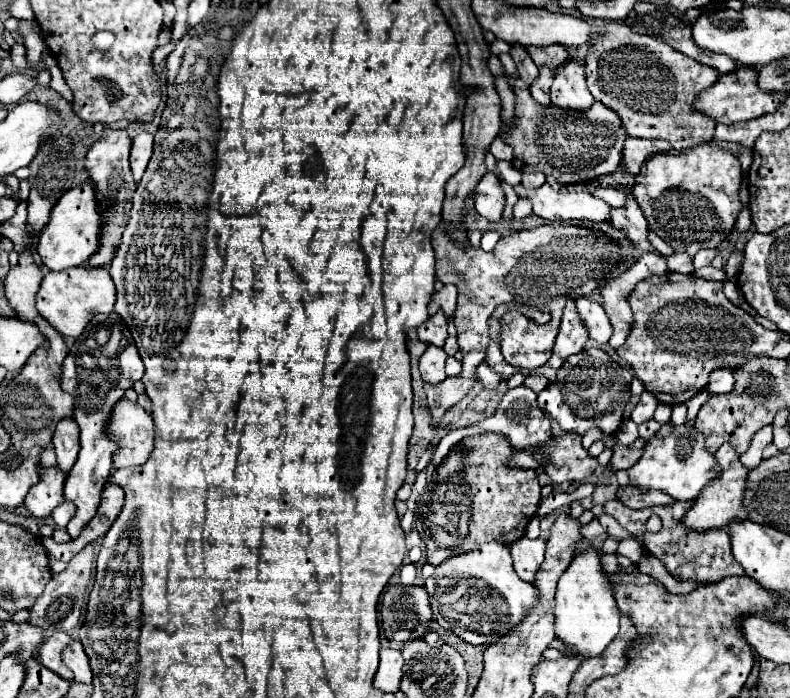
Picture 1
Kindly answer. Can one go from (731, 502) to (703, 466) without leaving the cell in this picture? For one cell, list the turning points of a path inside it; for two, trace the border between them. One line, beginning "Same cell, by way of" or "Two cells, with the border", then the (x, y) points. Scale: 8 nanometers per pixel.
Two cells, with the border (692, 502), (707, 486), (707, 483), (718, 475), (718, 465), (716, 464), (714, 454)

